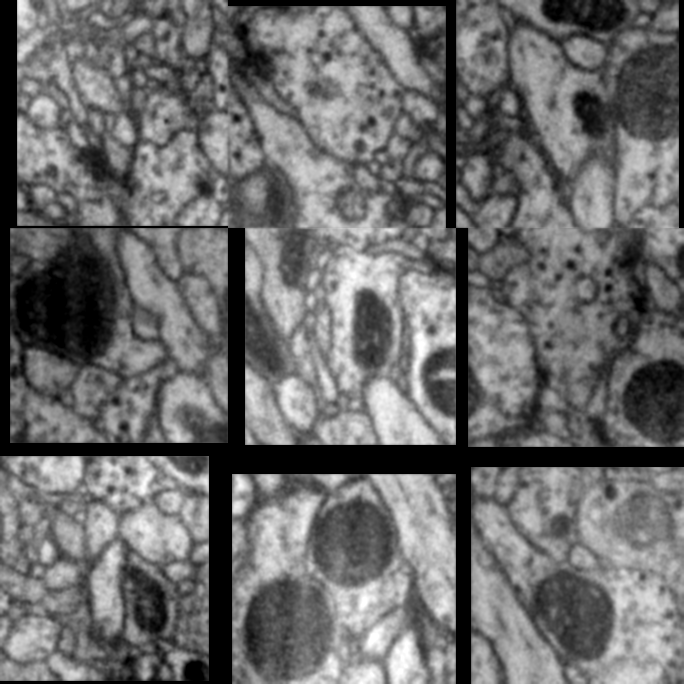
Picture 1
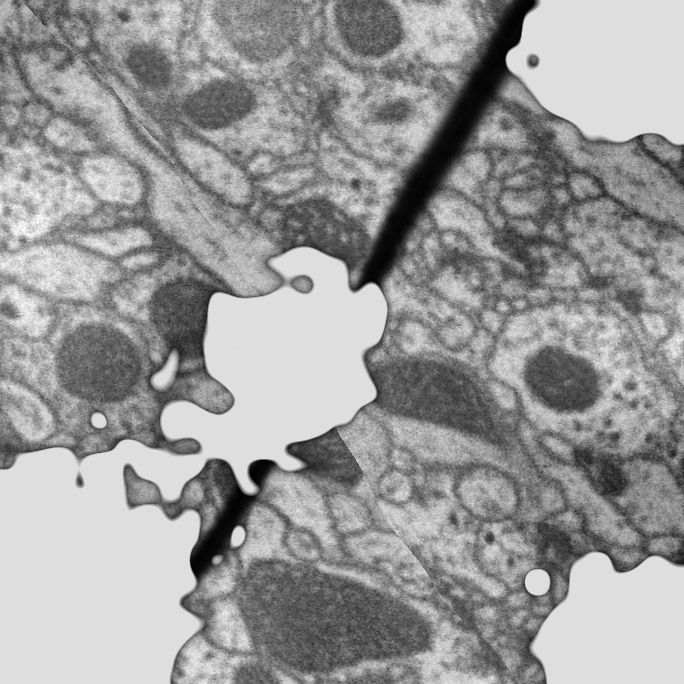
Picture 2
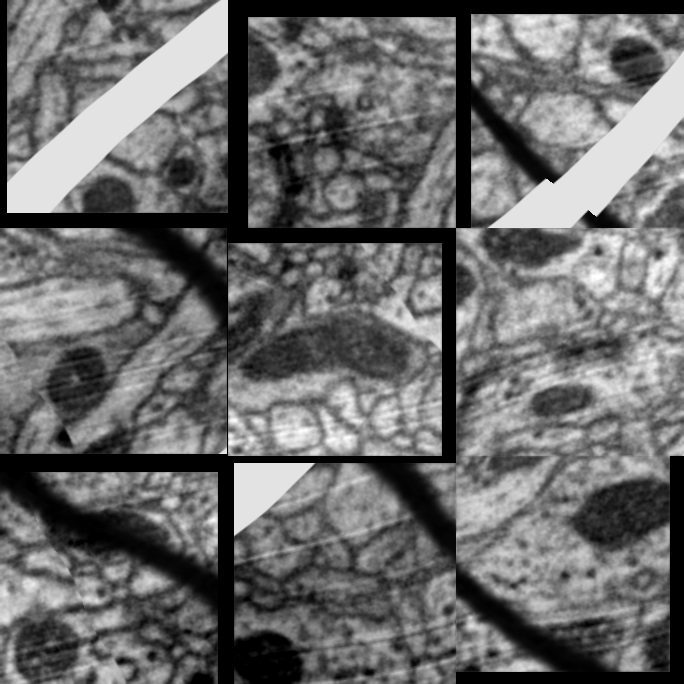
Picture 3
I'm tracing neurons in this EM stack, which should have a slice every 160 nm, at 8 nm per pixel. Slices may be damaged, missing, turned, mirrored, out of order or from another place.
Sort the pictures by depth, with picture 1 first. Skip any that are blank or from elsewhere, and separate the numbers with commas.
1, 2, 3

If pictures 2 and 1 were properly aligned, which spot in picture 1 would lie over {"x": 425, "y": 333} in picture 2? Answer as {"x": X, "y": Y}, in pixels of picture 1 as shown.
{"x": 332, "y": 221}

